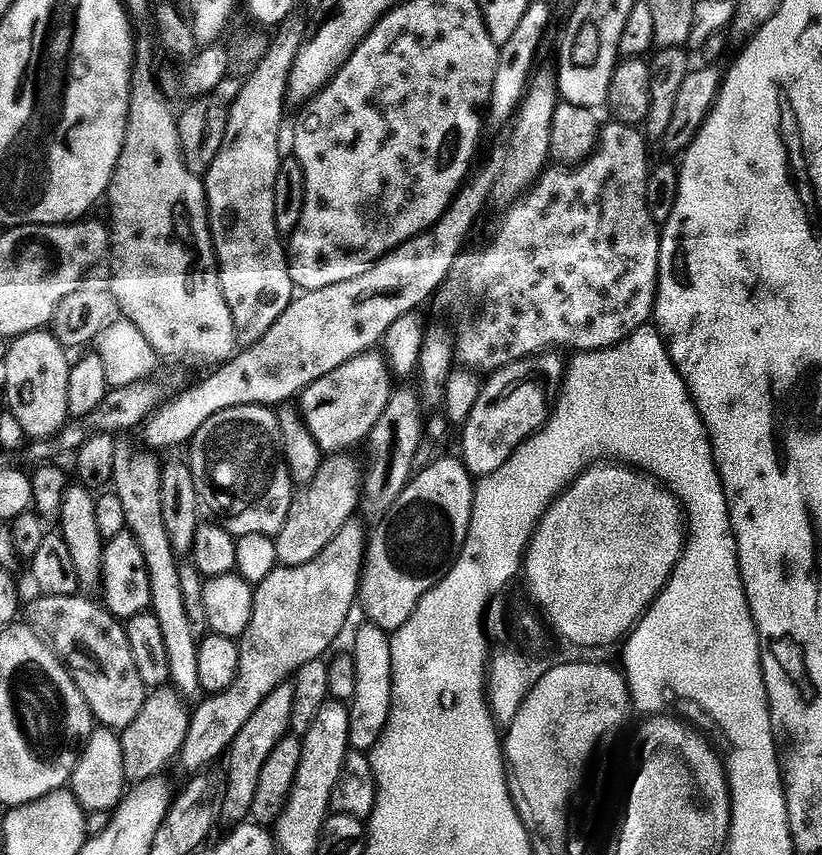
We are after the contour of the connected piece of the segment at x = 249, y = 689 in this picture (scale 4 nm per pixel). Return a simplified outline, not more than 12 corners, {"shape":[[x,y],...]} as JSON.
{"shape":[[366,532],[254,588],[238,678],[195,705],[196,772],[319,660],[357,607]]}

